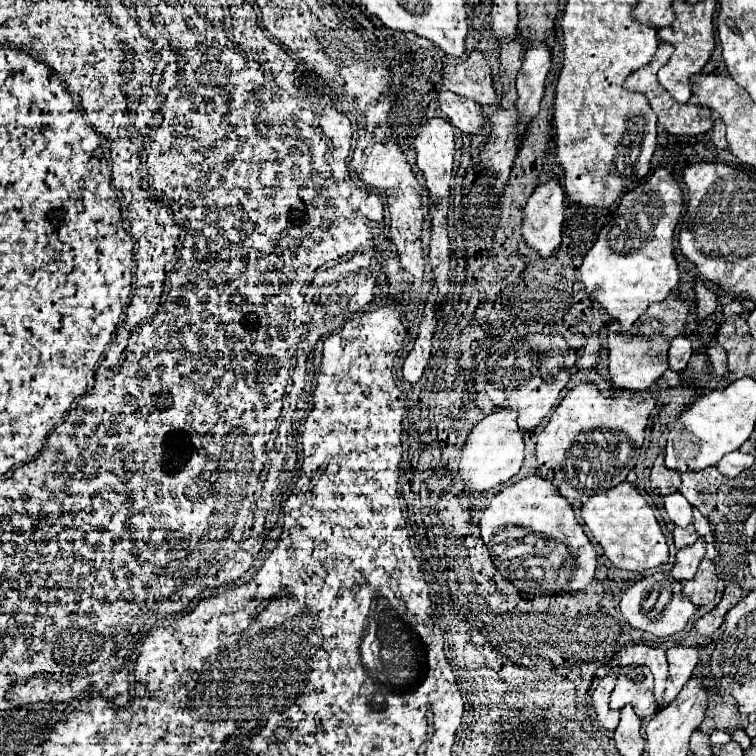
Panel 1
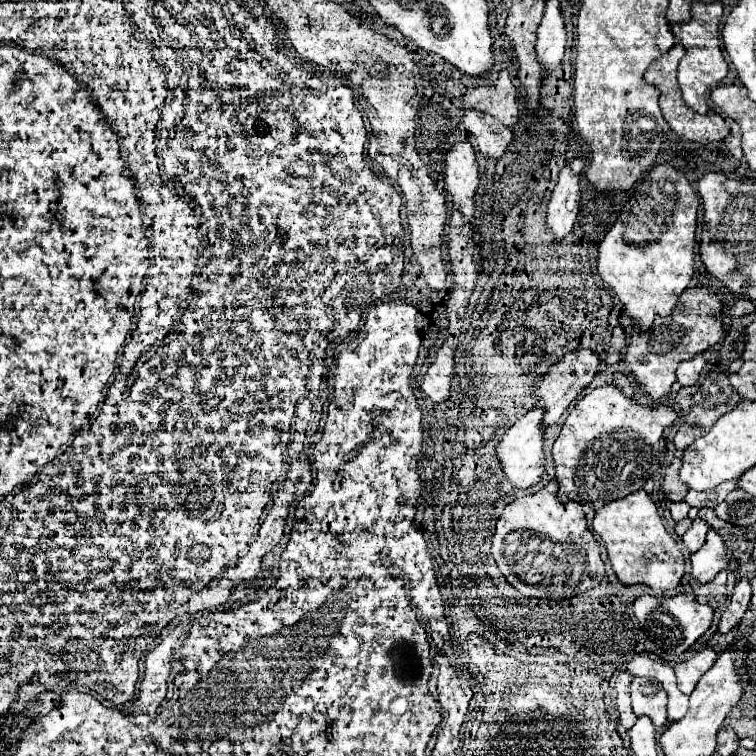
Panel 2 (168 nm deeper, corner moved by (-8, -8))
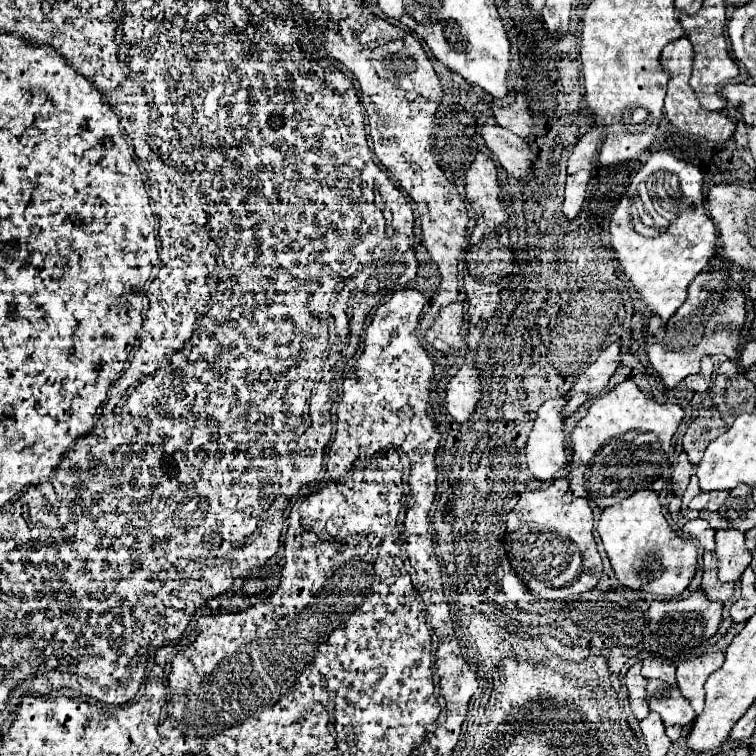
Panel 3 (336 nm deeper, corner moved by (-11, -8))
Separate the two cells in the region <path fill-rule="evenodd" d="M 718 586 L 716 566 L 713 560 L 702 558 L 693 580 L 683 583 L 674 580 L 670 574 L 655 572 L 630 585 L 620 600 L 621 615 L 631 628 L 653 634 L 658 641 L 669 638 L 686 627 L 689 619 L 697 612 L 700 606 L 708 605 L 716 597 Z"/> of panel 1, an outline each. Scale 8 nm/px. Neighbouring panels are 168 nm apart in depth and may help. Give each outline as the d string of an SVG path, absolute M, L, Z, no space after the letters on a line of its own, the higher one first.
M702 558L693 580L682 583L683 592L697 607L708 605L716 597L718 586L716 566L713 560Z
M657 571L630 585L620 600L621 615L625 617L626 623L636 630L650 632L658 641L662 641L661 638L667 641L671 636L684 630L698 608L688 596L685 596L681 582L674 580L670 574Z

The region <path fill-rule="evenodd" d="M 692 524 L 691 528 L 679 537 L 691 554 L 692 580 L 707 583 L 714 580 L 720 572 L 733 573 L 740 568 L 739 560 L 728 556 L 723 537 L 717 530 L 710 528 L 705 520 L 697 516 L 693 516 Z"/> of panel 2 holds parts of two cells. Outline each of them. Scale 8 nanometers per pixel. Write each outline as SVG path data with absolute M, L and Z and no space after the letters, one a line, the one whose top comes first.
M693 516L692 524L691 528L683 536L679 537L679 540L683 540L682 544L690 553L695 553L705 543L710 526L705 520L697 516Z
M710 528L707 537L700 550L690 553L691 578L700 583L711 582L720 574L726 571L733 573L739 569L739 560L728 556L728 549L725 547L723 537L717 530Z

